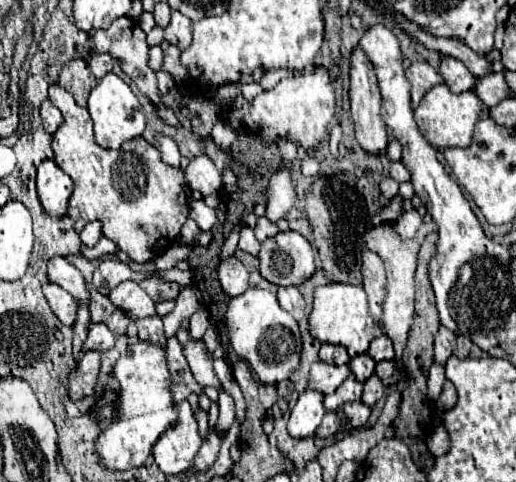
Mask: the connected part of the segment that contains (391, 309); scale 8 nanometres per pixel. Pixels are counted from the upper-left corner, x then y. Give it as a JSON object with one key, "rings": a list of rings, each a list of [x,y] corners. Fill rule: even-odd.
{"rings":[[[386,222],[386,224],[380,224],[380,226],[372,228],[368,234],[364,234],[366,248],[376,252],[386,266],[388,282],[386,282],[386,298],[384,298],[384,304],[382,304],[382,322],[384,322],[386,336],[394,342],[396,360],[402,358],[404,344],[406,344],[408,338],[408,330],[410,330],[410,324],[412,324],[412,314],[414,314],[414,272],[416,272],[418,248],[420,248],[422,240],[434,230],[438,230],[434,222],[422,224],[412,240],[400,240],[400,236],[396,236],[396,228]]]}

